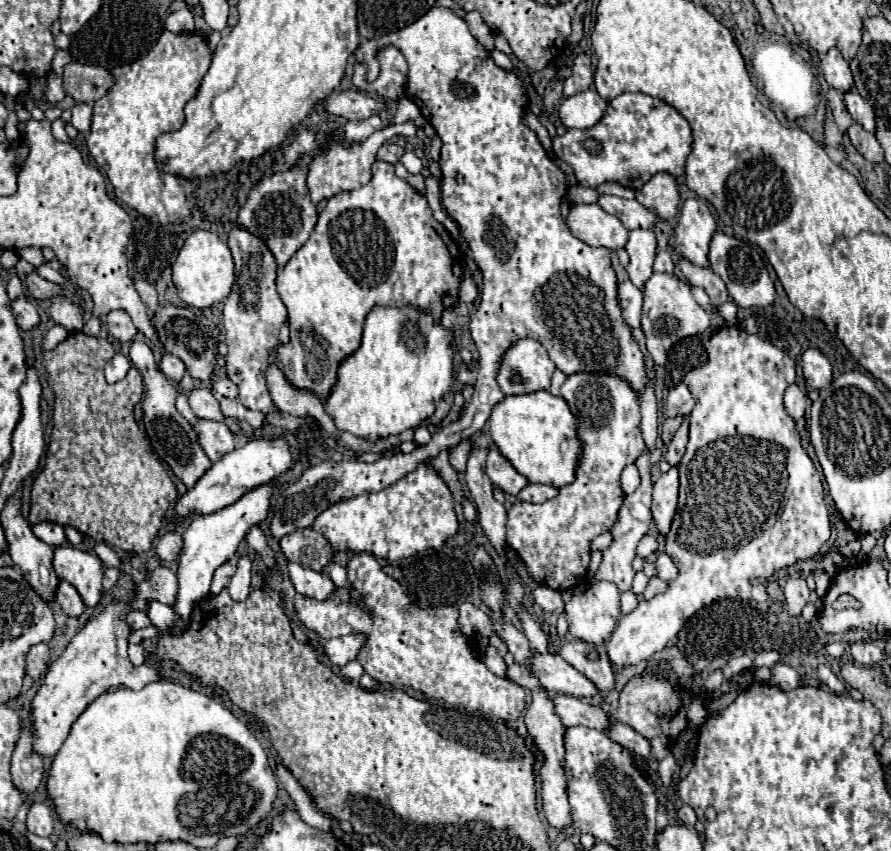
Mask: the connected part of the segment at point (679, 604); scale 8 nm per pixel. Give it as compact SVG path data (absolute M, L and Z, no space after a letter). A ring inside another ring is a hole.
M740 326L720 328L704 348L708 362L684 376L696 404L690 412L690 440L678 464L680 502L676 520L666 536L666 554L676 562L680 574L664 594L642 600L636 610L620 618L608 640L608 658L616 668L636 666L660 652L668 642L676 640L676 634L694 612L718 598L766 600L764 584L776 570L820 554L822 544L830 538L820 472L804 452L796 424L782 406L784 390L794 382L794 360Z

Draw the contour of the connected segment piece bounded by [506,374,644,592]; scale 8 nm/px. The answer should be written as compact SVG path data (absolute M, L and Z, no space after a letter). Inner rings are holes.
M568 376L560 396L578 418L576 436L582 442L582 452L576 466L576 478L572 484L560 488L558 496L542 504L516 502L508 510L506 540L538 584L564 592L586 580L590 542L598 534L612 530L624 500L620 474L624 466L634 464L642 454L644 438L640 432L638 396L618 376Z

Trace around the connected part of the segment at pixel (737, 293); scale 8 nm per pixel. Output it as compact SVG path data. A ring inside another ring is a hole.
M716 232L712 236L710 242L710 268L724 280L728 294L732 296L732 300L738 306L750 308L750 306L768 306L776 300L776 290L774 290L774 282L768 276L768 270L764 266L762 256L758 254L758 250L750 244L746 244L744 240L738 240L734 236L728 236L724 232Z

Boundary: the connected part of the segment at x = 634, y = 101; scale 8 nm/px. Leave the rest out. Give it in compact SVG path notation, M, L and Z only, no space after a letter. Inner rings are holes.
M626 92L626 94L620 94L614 100L610 100L604 118L594 128L566 130L566 134L554 136L554 138L552 138L552 148L554 148L556 156L572 166L578 184L584 188L598 188L604 182L618 182L626 188L640 190L658 172L668 172L670 176L678 178L680 174L684 174L684 164L692 150L692 130L690 130L688 122L684 120L684 116L680 116L680 112L674 110L670 104L666 104L658 98L640 94L640 92L638 94ZM588 138L594 138L596 142L600 142L602 150L598 154L592 154L584 148L584 140L588 140Z

